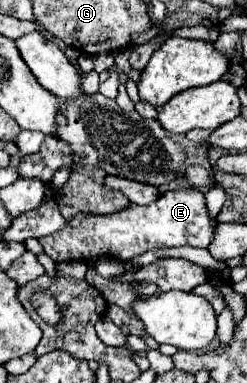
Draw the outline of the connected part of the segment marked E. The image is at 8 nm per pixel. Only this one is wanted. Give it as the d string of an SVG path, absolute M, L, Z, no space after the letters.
M172 190L164 192L158 202L150 206L130 206L118 214L110 216L76 216L68 222L66 228L40 238L44 252L54 262L66 260L84 260L90 262L94 256L122 258L130 260L136 254L142 254L152 248L170 248L170 246L196 246L208 248L218 222L210 218L206 208L206 198L200 190Z

